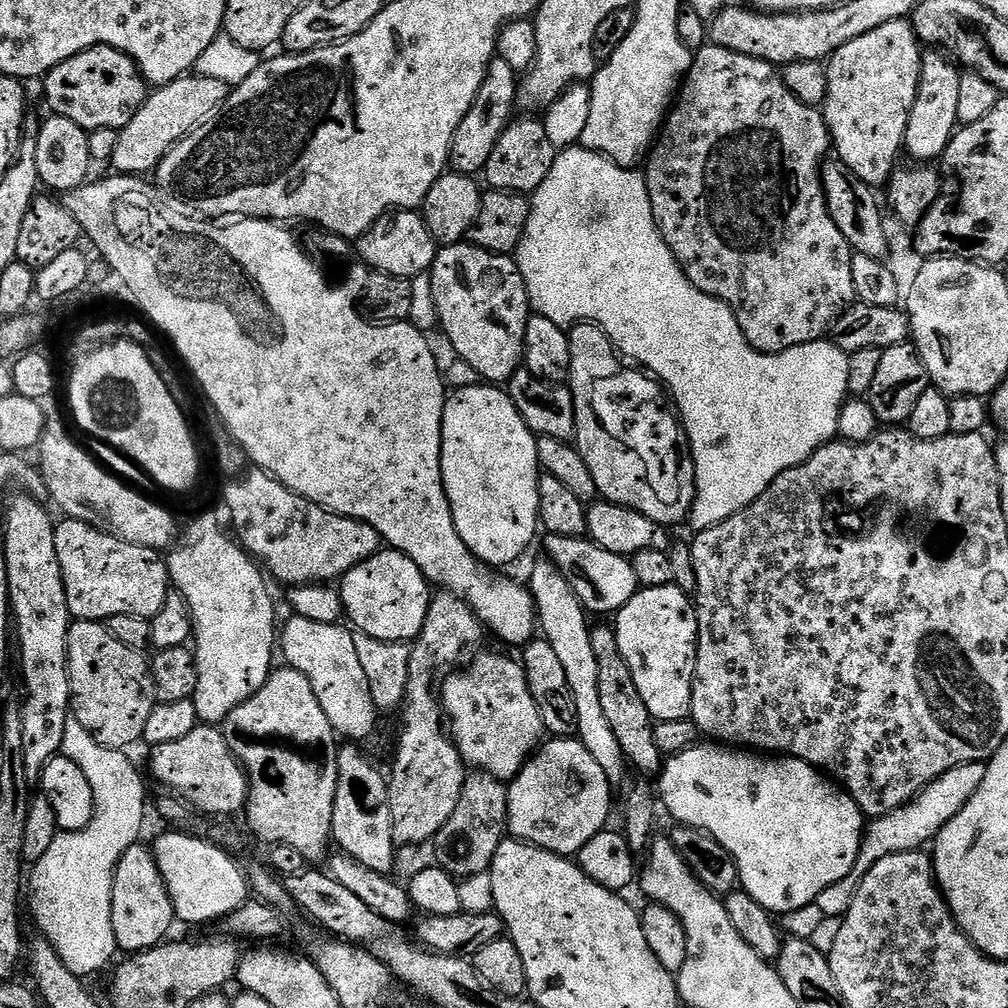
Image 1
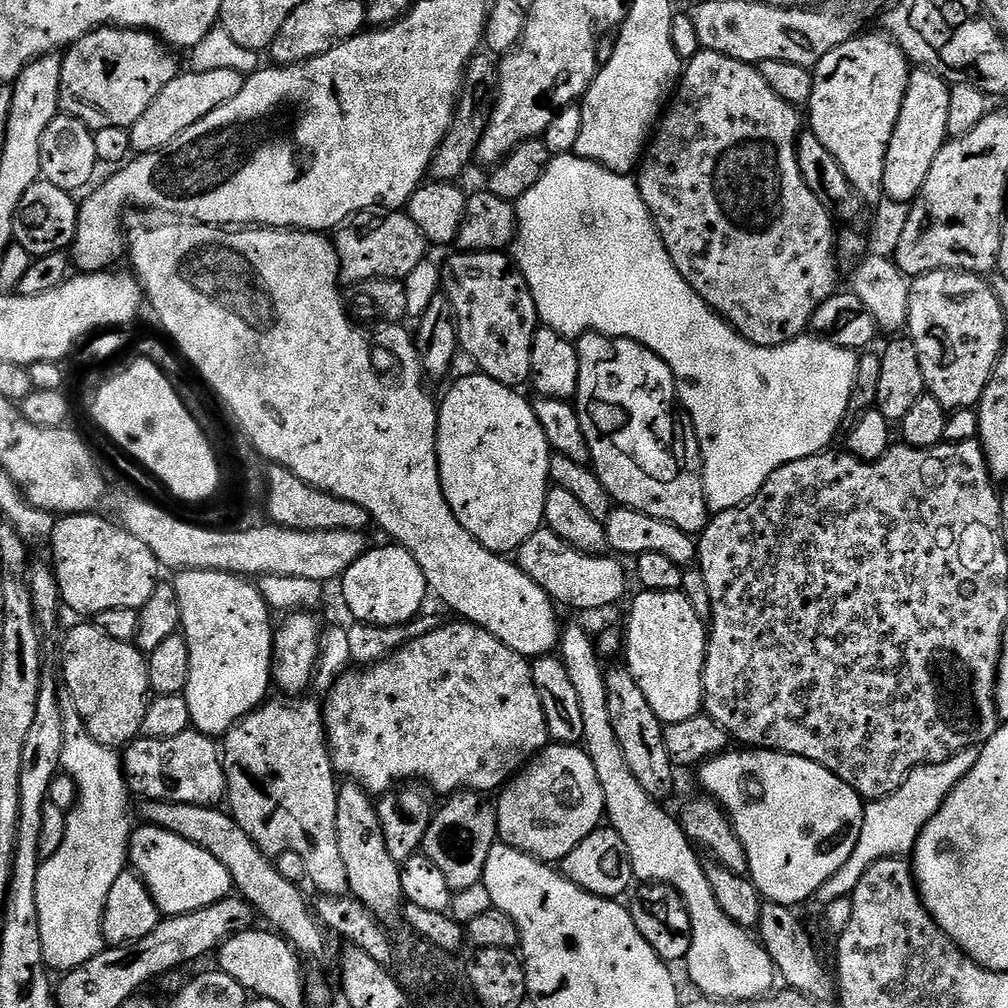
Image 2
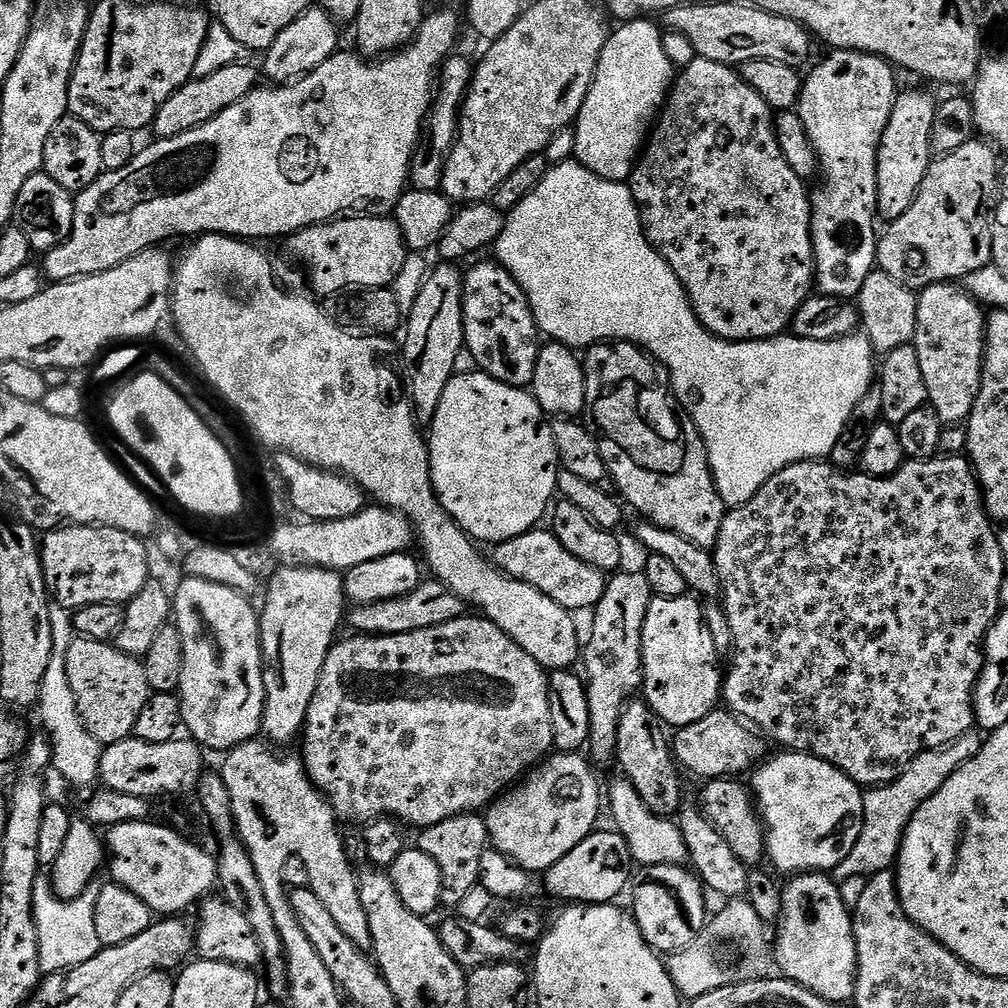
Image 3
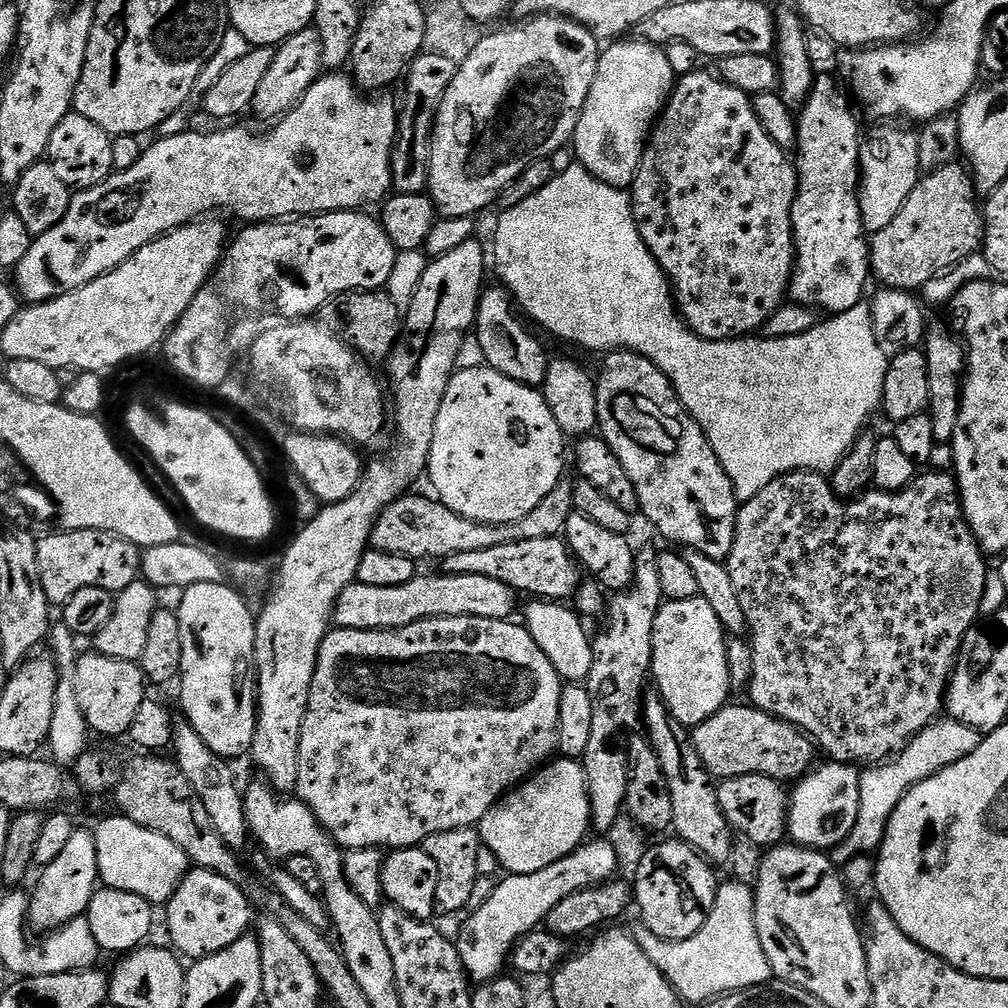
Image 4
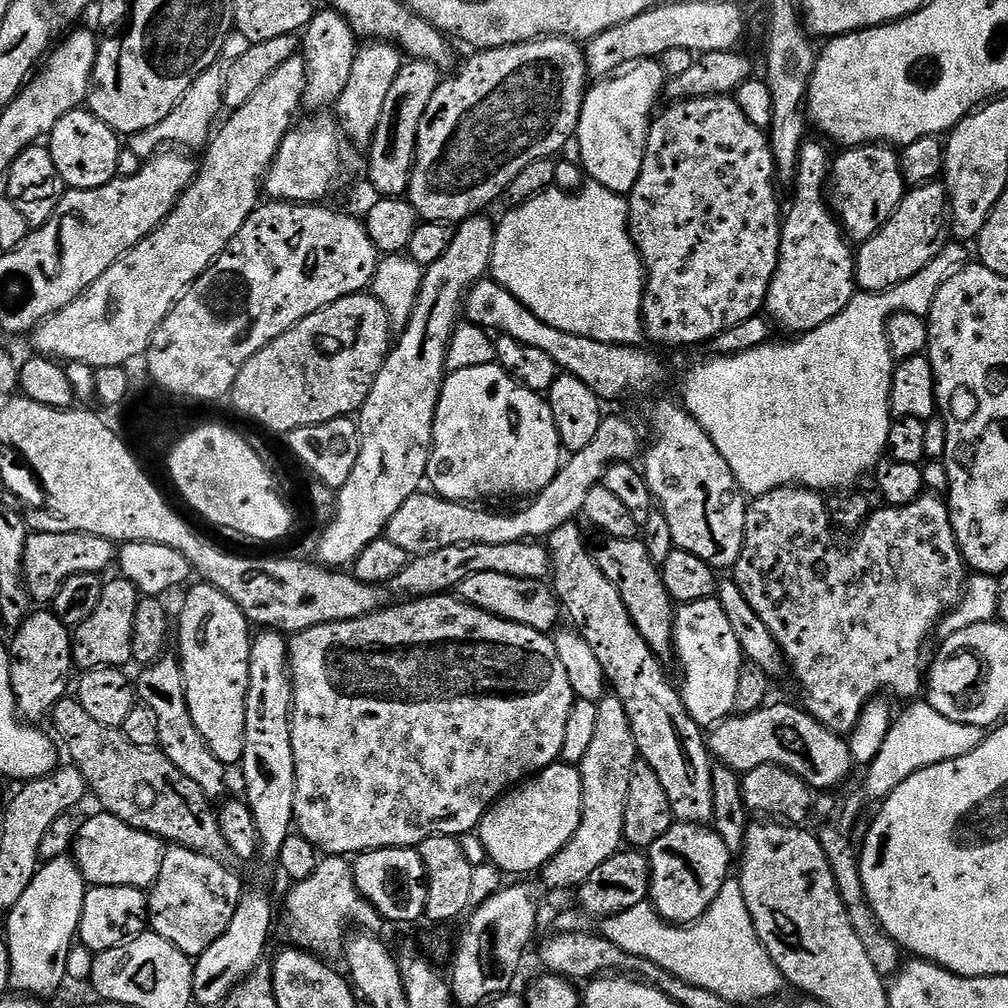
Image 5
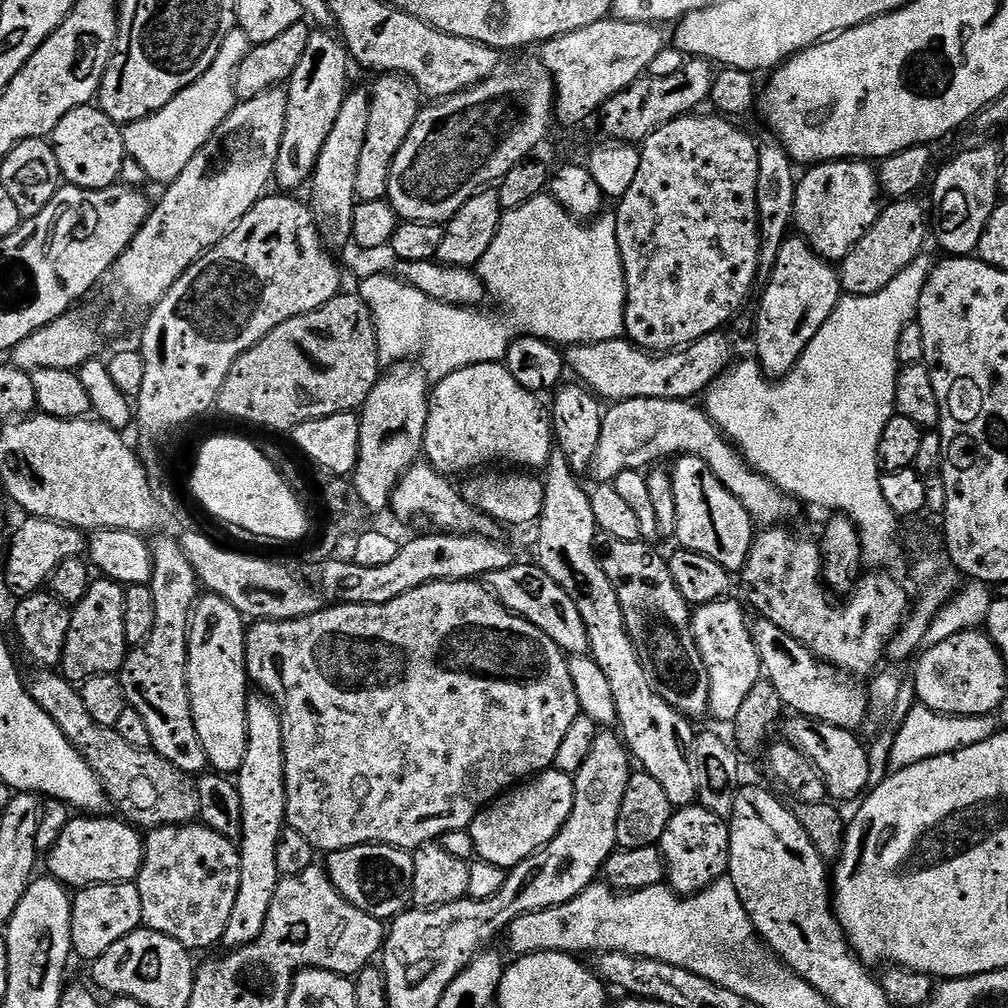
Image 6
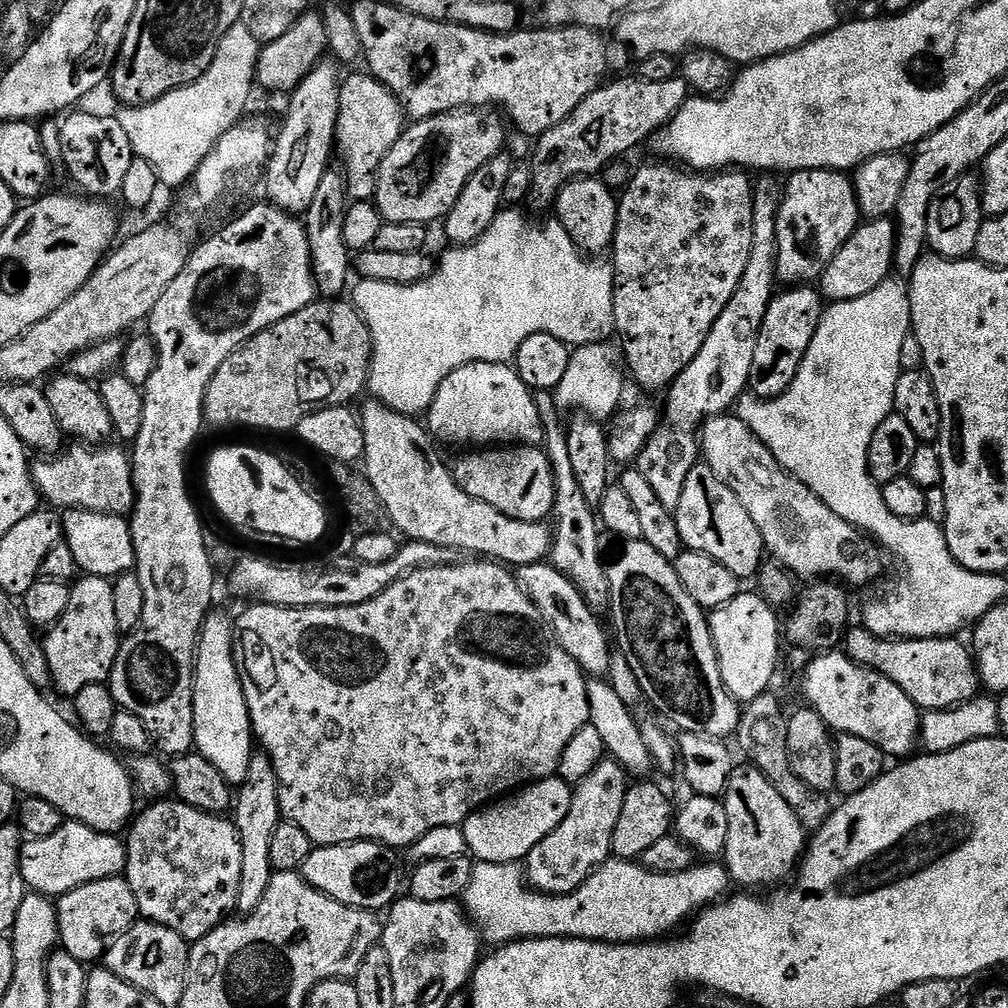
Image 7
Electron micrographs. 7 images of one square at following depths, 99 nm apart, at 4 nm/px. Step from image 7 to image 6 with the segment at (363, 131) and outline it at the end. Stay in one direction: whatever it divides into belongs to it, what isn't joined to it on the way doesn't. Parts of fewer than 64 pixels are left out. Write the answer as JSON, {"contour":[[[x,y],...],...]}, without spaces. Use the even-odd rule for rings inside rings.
{"contour":[[[384,74],[376,85],[371,85],[370,118],[366,130],[366,146],[362,146],[362,159],[358,161],[358,182],[356,194],[360,200],[382,200],[388,194],[390,166],[402,150],[402,142],[406,142],[406,134],[410,134],[410,126],[414,126],[416,116],[422,107],[416,101],[418,92],[405,77],[399,74]]]}

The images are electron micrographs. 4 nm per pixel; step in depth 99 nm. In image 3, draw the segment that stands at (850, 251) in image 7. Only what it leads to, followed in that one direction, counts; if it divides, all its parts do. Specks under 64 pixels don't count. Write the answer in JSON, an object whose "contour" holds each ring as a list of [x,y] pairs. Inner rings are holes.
{"contour":[[[973,138],[966,142],[966,146],[958,146],[958,150],[945,152],[939,158],[933,159],[926,170],[926,178],[922,178],[922,186],[914,198],[914,202],[906,214],[902,214],[896,220],[887,225],[888,229],[883,229],[876,245],[876,263],[879,271],[890,274],[894,282],[905,284],[907,288],[913,290],[923,290],[932,284],[947,284],[949,282],[963,281],[966,274],[972,274],[974,270],[980,270],[982,266],[992,263],[992,217],[994,215],[994,201],[998,196],[998,167],[996,168],[997,149],[993,145],[980,138]]]}

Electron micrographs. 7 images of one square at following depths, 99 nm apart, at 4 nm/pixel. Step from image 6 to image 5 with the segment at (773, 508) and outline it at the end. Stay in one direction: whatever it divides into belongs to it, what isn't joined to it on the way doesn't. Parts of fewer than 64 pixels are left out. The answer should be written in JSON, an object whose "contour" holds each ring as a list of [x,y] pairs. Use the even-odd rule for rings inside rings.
{"contour":[[[605,415],[594,439],[561,463],[554,482],[531,497],[529,504],[532,505],[525,512],[504,512],[501,516],[491,516],[484,509],[487,507],[473,506],[459,500],[444,500],[431,491],[421,490],[406,498],[398,514],[390,518],[386,538],[394,542],[394,546],[402,546],[409,557],[434,554],[434,550],[459,544],[506,546],[506,542],[543,541],[558,526],[571,523],[583,513],[586,494],[595,484],[603,481],[610,465],[635,461],[641,452],[639,430],[624,416]]]}

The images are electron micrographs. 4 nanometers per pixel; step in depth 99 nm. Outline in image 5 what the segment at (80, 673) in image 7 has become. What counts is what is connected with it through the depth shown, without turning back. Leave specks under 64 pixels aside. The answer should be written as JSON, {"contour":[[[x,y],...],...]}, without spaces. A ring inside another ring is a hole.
{"contour":[[[115,578],[108,580],[102,590],[102,602],[98,602],[94,614],[86,618],[74,630],[72,642],[72,663],[77,669],[118,668],[131,665],[132,639],[134,638],[134,610],[138,610],[140,591],[128,580]]]}

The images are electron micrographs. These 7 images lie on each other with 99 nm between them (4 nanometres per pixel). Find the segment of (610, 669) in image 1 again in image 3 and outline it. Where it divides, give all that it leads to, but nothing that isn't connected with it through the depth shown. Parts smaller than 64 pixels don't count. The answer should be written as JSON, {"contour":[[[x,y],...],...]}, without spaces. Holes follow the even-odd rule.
{"contour":[[[643,699],[629,700],[622,710],[614,760],[615,763],[620,763],[620,768],[624,771],[621,772],[623,779],[632,783],[634,790],[638,790],[638,798],[642,798],[642,802],[646,802],[646,806],[650,806],[654,814],[672,818],[681,811],[685,803],[684,784],[680,781],[681,769],[672,755],[669,733],[654,714],[652,707],[644,703]]]}

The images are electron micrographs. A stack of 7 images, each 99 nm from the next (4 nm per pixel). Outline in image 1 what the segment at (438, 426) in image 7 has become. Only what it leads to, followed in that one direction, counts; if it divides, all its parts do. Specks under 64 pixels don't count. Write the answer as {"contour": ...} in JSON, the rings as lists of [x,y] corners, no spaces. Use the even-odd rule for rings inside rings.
{"contour":[[[475,382],[460,388],[444,401],[442,414],[442,482],[452,507],[454,526],[466,546],[489,566],[512,564],[532,544],[538,533],[538,486],[542,469],[538,458],[538,439],[526,426],[503,387],[488,382]]]}

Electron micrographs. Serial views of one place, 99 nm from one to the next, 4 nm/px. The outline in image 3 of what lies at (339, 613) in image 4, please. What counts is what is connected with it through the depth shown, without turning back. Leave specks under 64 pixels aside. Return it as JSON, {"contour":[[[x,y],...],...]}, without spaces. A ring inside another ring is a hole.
{"contour":[[[428,578],[402,598],[390,598],[386,602],[355,605],[347,613],[346,620],[347,623],[352,623],[351,631],[353,633],[365,636],[393,636],[394,634],[410,634],[414,630],[442,626],[446,622],[465,615],[465,612],[466,604],[462,597],[449,590],[441,580]]]}

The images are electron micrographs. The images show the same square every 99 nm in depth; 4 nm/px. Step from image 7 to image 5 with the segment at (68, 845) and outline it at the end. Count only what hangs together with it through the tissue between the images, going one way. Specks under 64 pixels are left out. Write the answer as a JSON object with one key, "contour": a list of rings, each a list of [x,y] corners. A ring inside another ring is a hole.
{"contour":[[[97,811],[97,816],[92,816],[88,821],[79,825],[74,845],[74,859],[84,876],[85,885],[97,888],[98,886],[130,886],[131,888],[151,889],[158,878],[158,870],[162,870],[162,858],[166,851],[165,845],[159,836],[150,832],[143,832],[134,826],[126,826],[109,812]]]}

